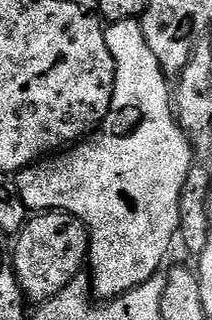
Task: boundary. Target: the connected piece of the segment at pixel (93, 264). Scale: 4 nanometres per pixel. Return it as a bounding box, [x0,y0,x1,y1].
[16,19,196,301]

